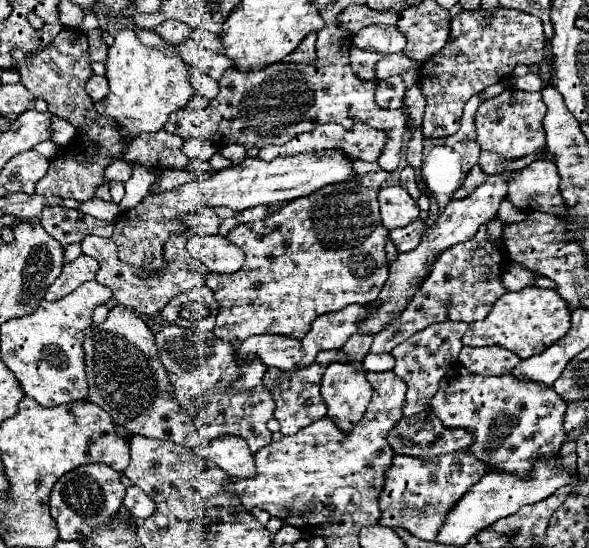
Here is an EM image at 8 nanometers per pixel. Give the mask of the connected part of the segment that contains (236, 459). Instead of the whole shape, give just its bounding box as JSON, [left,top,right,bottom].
[197,435,255,477]

